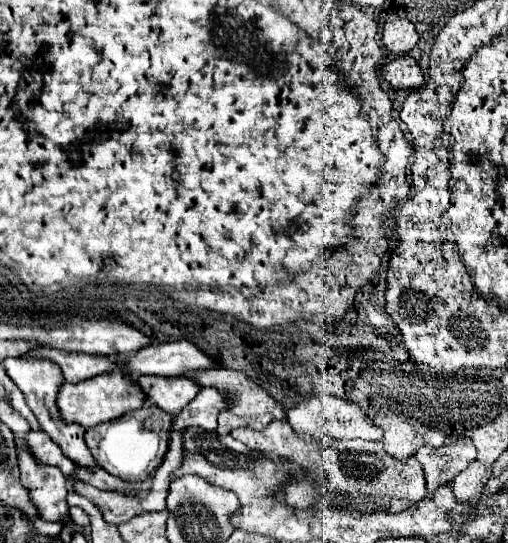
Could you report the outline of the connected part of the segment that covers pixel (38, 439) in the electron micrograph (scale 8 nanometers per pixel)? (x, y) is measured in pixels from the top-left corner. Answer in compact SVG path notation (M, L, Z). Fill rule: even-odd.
M29 432L25 436L25 446L37 462L57 466L65 476L69 476L77 468L69 458L65 458L65 454L59 450L59 446L45 432Z

